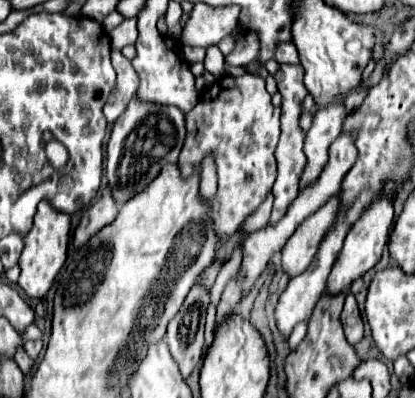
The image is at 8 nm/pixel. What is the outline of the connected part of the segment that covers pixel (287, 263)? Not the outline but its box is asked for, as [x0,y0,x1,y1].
[282,199,338,277]

